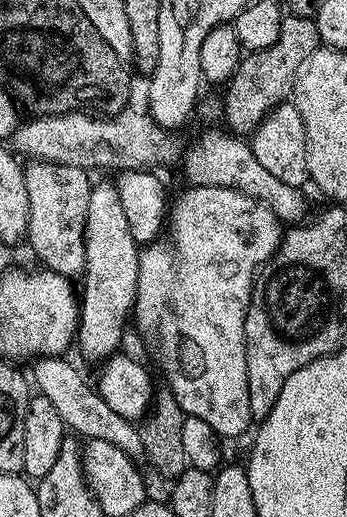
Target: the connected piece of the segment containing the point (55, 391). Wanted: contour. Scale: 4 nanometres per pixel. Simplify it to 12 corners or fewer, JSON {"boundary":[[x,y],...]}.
{"boundary":[[38,357],[31,380],[64,425],[143,456],[139,428],[114,413],[66,357]]}

